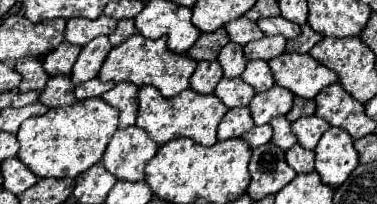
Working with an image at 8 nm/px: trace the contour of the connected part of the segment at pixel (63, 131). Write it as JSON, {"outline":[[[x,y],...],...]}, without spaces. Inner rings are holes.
{"outline":[[[103,98],[77,100],[71,106],[51,108],[43,116],[29,118],[17,132],[21,150],[19,160],[39,178],[77,178],[91,164],[101,162],[101,156],[117,132],[119,112]]]}

